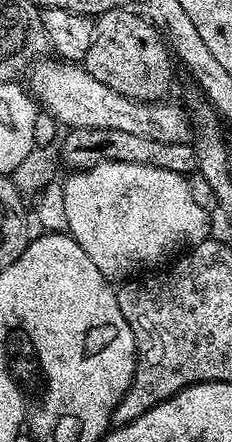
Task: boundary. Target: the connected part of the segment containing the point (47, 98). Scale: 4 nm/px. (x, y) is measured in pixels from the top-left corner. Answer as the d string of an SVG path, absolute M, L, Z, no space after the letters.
M46 58L31 69L29 76L28 88L34 100L43 111L45 108L52 117L69 129L92 127L124 132L124 122L132 122L132 118L128 118L128 114L132 114L128 106L139 106L141 103L114 92L108 85L95 80L94 76L90 76L87 70L77 63Z

